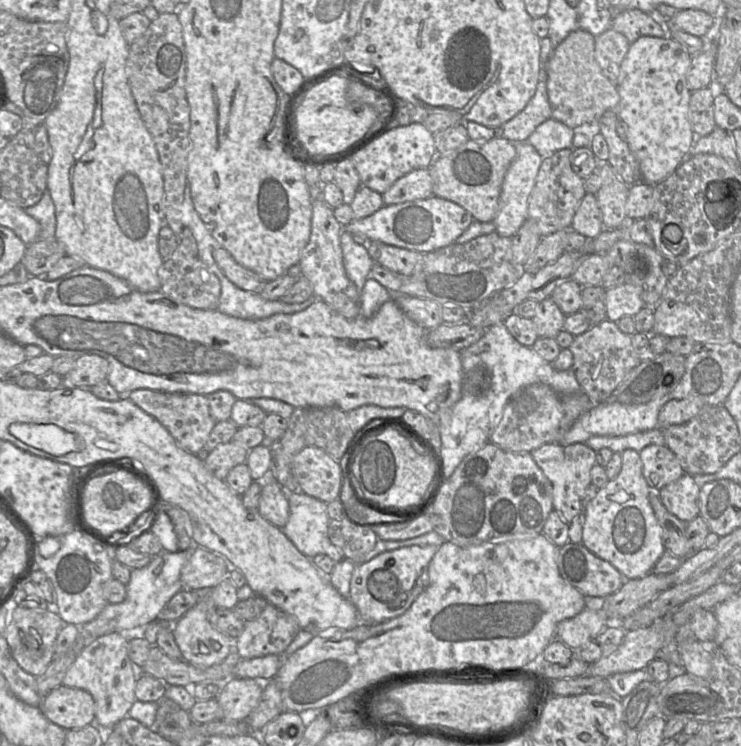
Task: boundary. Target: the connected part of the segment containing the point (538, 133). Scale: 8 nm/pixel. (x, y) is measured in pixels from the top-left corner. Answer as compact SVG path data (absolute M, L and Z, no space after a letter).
M549 118L540 124L528 137L531 144L542 159L551 157L562 149L573 149L574 131L554 118Z

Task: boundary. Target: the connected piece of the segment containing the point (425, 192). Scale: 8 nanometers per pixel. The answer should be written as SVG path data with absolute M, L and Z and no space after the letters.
M428 168L416 169L399 178L382 194L384 205L400 204L429 198L433 195L433 180Z

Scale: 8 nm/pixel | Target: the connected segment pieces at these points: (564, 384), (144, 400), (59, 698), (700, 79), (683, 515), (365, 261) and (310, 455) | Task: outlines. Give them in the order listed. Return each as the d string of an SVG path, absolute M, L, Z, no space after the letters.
M504 323L489 327L476 343L461 351L463 369L462 396L454 405L451 414L442 414L439 420L441 451L438 457L442 474L449 478L461 461L489 442L490 435L502 419L507 401L524 387L543 383L559 396L581 391L571 369L558 371L552 363L543 359L532 347L519 343L507 330Z
M136 389L126 397L147 414L159 421L179 447L192 454L202 453L216 421L210 414L208 396L192 393L168 393L151 389Z
M60 685L42 698L39 708L46 718L65 730L82 728L95 722L94 699L83 689Z
M708 42L701 52L692 55L687 73L687 84L691 92L710 85L714 78L716 54L716 43Z
M684 474L660 489L658 497L668 512L688 523L700 515L700 490L693 476Z
M342 230L340 244L343 254L343 264L349 279L362 291L366 280L370 277L374 261L363 245L354 242L352 234Z
M303 448L293 458L291 469L302 493L325 503L339 499L342 488L340 463L321 448Z

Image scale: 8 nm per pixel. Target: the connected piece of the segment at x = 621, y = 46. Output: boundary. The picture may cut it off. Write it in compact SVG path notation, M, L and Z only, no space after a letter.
M612 27L595 37L595 59L603 74L616 87L620 75L620 66L630 45L627 38Z

